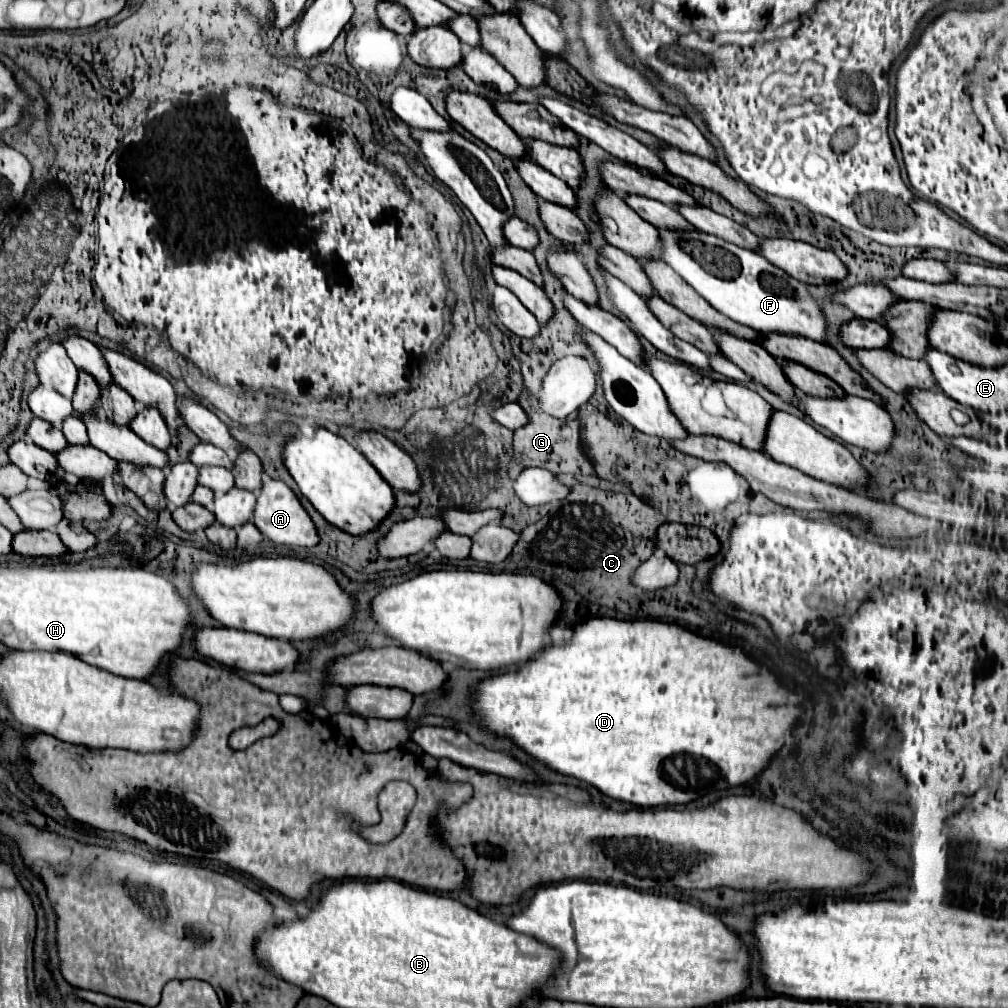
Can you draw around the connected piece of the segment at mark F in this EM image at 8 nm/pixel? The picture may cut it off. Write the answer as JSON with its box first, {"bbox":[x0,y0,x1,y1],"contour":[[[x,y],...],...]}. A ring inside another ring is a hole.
{"bbox":[657,229,823,343],"contour":[[[697,229],[657,231],[659,257],[713,309],[759,333],[795,333],[823,343],[823,307],[819,307],[819,301],[807,293],[801,281],[791,279],[785,271],[779,271],[779,267],[771,267],[771,263],[767,263],[761,255],[755,255],[755,251],[741,249],[721,237]]]}

